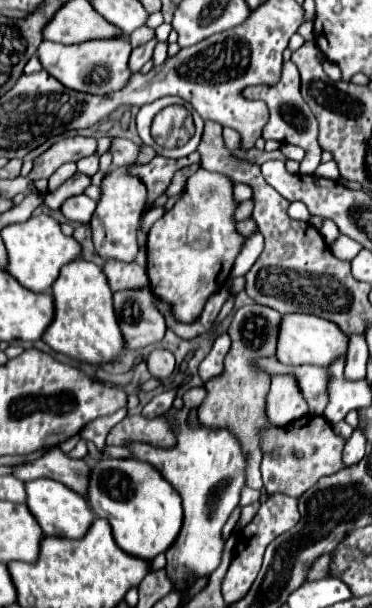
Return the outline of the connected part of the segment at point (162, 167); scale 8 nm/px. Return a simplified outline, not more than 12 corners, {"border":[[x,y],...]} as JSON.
{"border":[[193,152],[179,160],[155,156],[133,170],[145,182],[147,206],[165,192],[175,170],[199,162]]}

